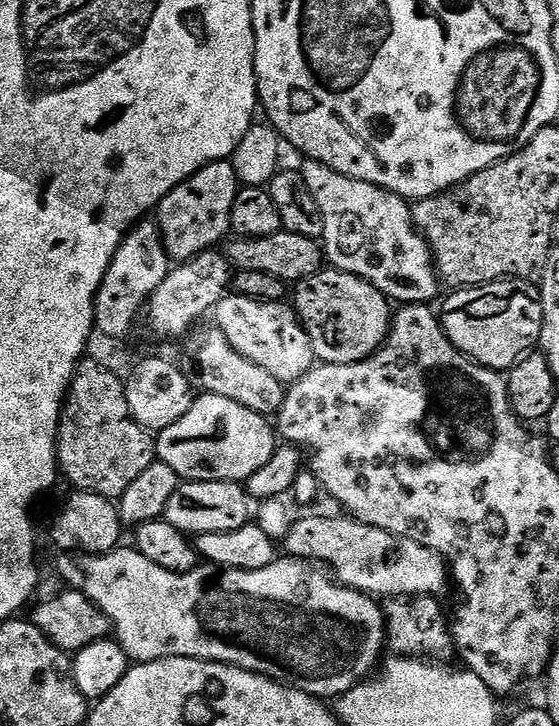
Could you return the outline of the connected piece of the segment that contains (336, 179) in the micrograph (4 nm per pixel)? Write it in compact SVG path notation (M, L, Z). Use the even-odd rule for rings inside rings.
M305 159L303 163L306 186L322 210L322 247L327 263L333 269L361 276L389 301L397 300L397 305L431 305L438 285L436 261L412 221L409 201L377 184L346 178L317 160Z

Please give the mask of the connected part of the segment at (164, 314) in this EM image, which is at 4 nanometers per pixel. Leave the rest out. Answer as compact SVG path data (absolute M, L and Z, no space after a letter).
M218 250L203 252L194 259L175 265L169 269L162 285L155 288L154 294L148 300L144 312L146 320L148 316L149 328L162 338L184 335L196 318L215 309L217 302L231 287L233 275L234 269L227 255Z

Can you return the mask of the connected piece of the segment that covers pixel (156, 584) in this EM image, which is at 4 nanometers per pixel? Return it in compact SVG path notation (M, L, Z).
M121 546L115 552L107 552L104 556L84 556L76 559L71 555L64 554L59 558L61 559L61 574L72 583L69 585L75 591L82 592L94 606L100 608L114 629L115 639L124 647L124 653L132 662L149 664L155 660L169 660L170 658L209 660L219 664L229 664L247 672L257 672L263 676L269 676L272 680L278 681L279 684L291 684L293 688L309 692L311 696L339 698L342 693L349 692L361 680L371 677L377 671L378 665L385 655L383 652L386 652L386 625L383 607L369 593L345 588L343 584L333 579L327 567L310 560L278 558L270 566L262 566L262 570L250 570L249 572L243 572L237 568L220 571L212 566L197 566L191 572L171 572L168 569L163 569L162 566L155 565L132 546L129 548Z

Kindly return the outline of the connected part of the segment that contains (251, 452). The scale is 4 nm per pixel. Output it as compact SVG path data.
M200 394L194 400L194 417L196 429L192 436L180 436L176 440L176 448L163 449L162 462L170 466L180 475L181 481L190 480L230 480L233 482L247 482L259 468L266 466L270 458L276 453L278 436L270 425L269 417L258 414L246 406L238 406L238 402L230 402L230 398Z

